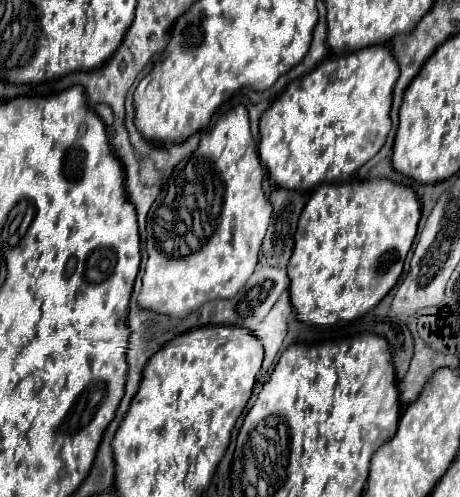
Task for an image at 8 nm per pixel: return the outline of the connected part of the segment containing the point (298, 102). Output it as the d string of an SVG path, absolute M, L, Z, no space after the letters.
M370 46L342 58L320 62L310 74L296 78L260 120L260 160L268 168L270 180L288 190L310 192L322 182L348 182L354 172L374 158L390 132L392 90L398 80L398 62L390 48Z

